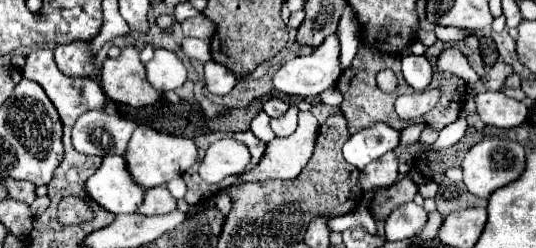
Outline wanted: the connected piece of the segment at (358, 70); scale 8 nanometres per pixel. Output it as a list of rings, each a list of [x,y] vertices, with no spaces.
[[[362,41],[360,47],[358,47],[356,57],[354,57],[354,61],[352,61],[352,65],[342,71],[342,75],[340,75],[338,83],[336,83],[336,89],[344,95],[344,101],[340,103],[340,109],[342,109],[342,113],[344,113],[346,121],[348,121],[348,129],[350,129],[350,133],[358,133],[360,129],[366,129],[368,125],[382,121],[382,123],[386,123],[386,125],[390,125],[390,127],[402,131],[402,129],[408,127],[412,121],[400,119],[398,113],[394,111],[394,101],[396,101],[396,97],[398,97],[398,91],[386,95],[384,91],[380,91],[380,89],[376,87],[376,73],[378,73],[380,69],[392,67],[396,73],[400,73],[400,71],[398,71],[398,69],[400,69],[400,55],[386,55],[386,53],[380,53],[380,51],[364,51],[364,53],[362,53],[362,49],[374,49],[374,47],[368,47],[368,45]]]

